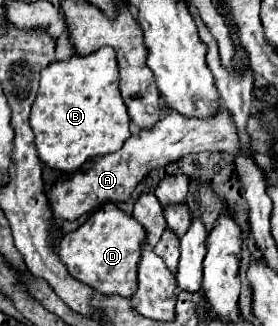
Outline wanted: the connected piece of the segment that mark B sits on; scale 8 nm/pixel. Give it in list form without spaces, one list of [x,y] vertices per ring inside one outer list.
[[[103,47],[91,55],[71,55],[65,61],[53,61],[41,71],[39,91],[35,103],[31,107],[31,129],[35,133],[35,143],[39,151],[39,159],[55,171],[75,173],[79,167],[97,157],[115,153],[129,139],[129,115],[127,107],[119,93],[119,65],[113,47]]]

